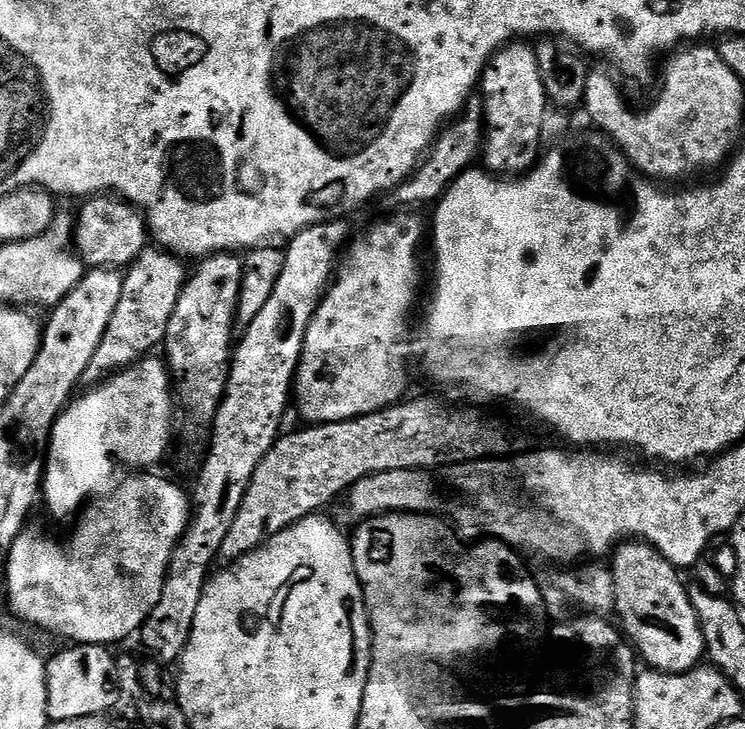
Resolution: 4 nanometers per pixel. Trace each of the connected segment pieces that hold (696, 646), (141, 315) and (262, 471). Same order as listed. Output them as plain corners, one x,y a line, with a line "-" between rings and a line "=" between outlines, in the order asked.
643,542
621,543
611,560
610,571
616,583
615,611
620,612
622,631
642,657
643,663
645,660
648,663
645,665
657,672
688,672
701,667
706,656
702,626
688,597
688,588
680,581
678,569
657,548
=
145,246
136,261
128,265
123,273
122,298
118,298
118,306
114,306
114,314
110,314
110,326
106,326
98,350
94,350
90,366
86,366
85,385
95,386
111,375
131,368
163,345
166,326
170,326
170,314
174,314
174,306
178,306
178,298
184,289
184,264
181,257
159,246
=
407,400
380,412
355,416
352,420
313,424
304,426
301,432
281,435
266,458
258,462
254,478
250,478
250,486
246,486
242,506
238,506
238,514
234,514
234,522
230,522
226,538
222,538
219,559
235,562
247,552
261,548
271,536
297,524
302,518
324,510
335,496
343,497
353,484
370,474
382,474
386,470
449,468
452,464
466,464
469,460
504,458
513,450
525,447
523,438
511,436
502,421
483,416
476,408
447,408
436,400

